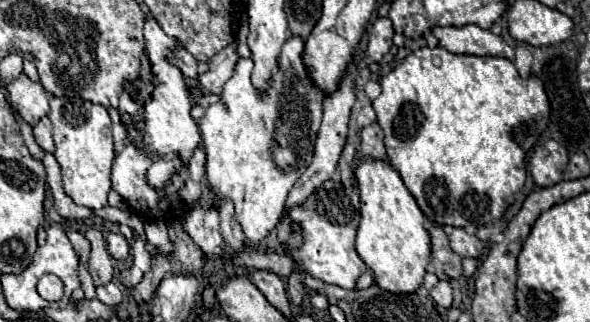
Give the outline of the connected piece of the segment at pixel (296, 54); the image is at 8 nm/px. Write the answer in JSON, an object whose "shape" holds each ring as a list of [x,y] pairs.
{"shape":[[[290,36],[278,58],[278,70],[270,78],[270,86],[266,92],[258,92],[250,80],[252,74],[252,58],[240,58],[236,62],[232,78],[224,84],[224,92],[216,104],[210,104],[198,122],[200,134],[206,148],[206,174],[212,186],[212,192],[218,200],[218,194],[230,198],[236,206],[236,218],[242,224],[242,230],[250,242],[260,242],[276,228],[276,224],[284,216],[284,204],[288,192],[294,182],[306,172],[312,162],[316,134],[322,122],[324,112],[324,92],[312,80],[306,64],[304,64],[304,38]]]}

